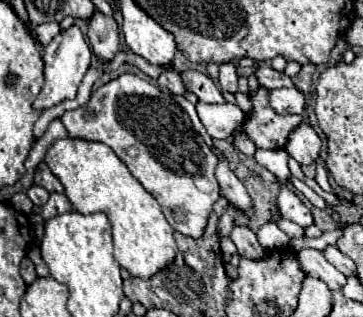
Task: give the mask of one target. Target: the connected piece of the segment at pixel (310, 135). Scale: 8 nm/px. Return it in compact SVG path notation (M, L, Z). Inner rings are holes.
M299 124L291 134L285 146L289 156L293 156L301 166L313 164L321 152L321 138L309 124Z

